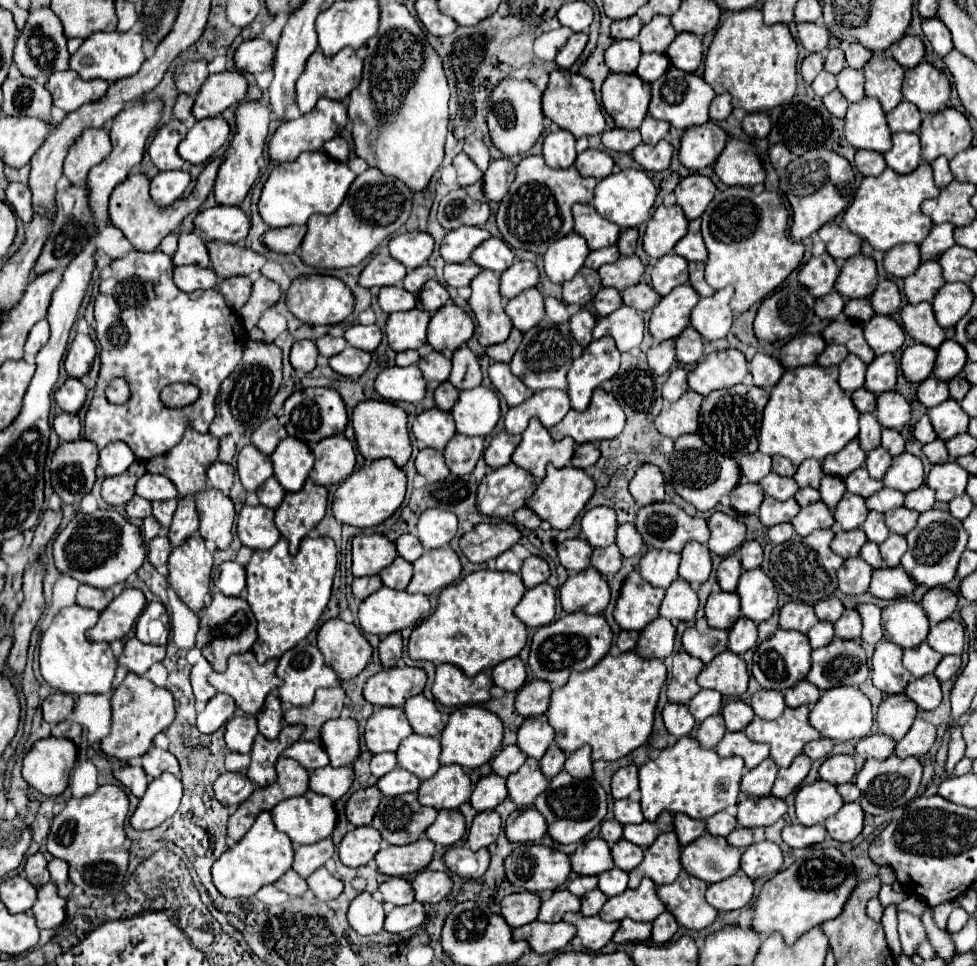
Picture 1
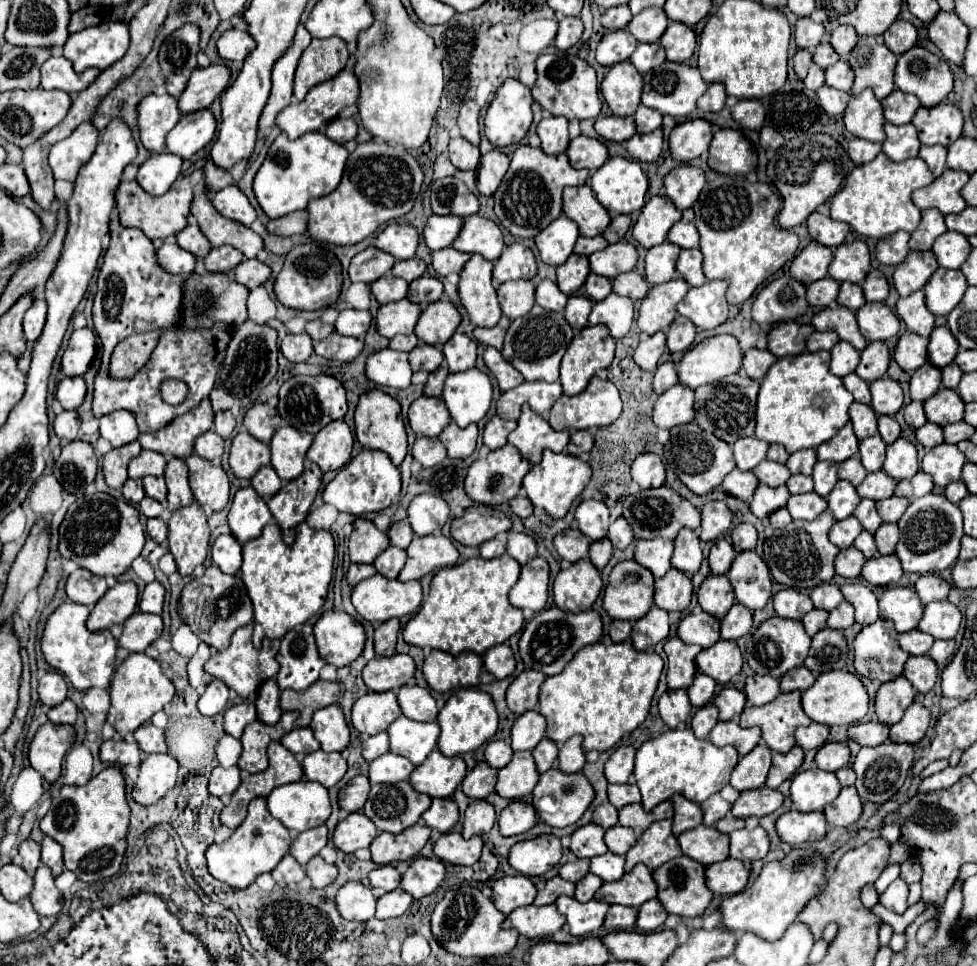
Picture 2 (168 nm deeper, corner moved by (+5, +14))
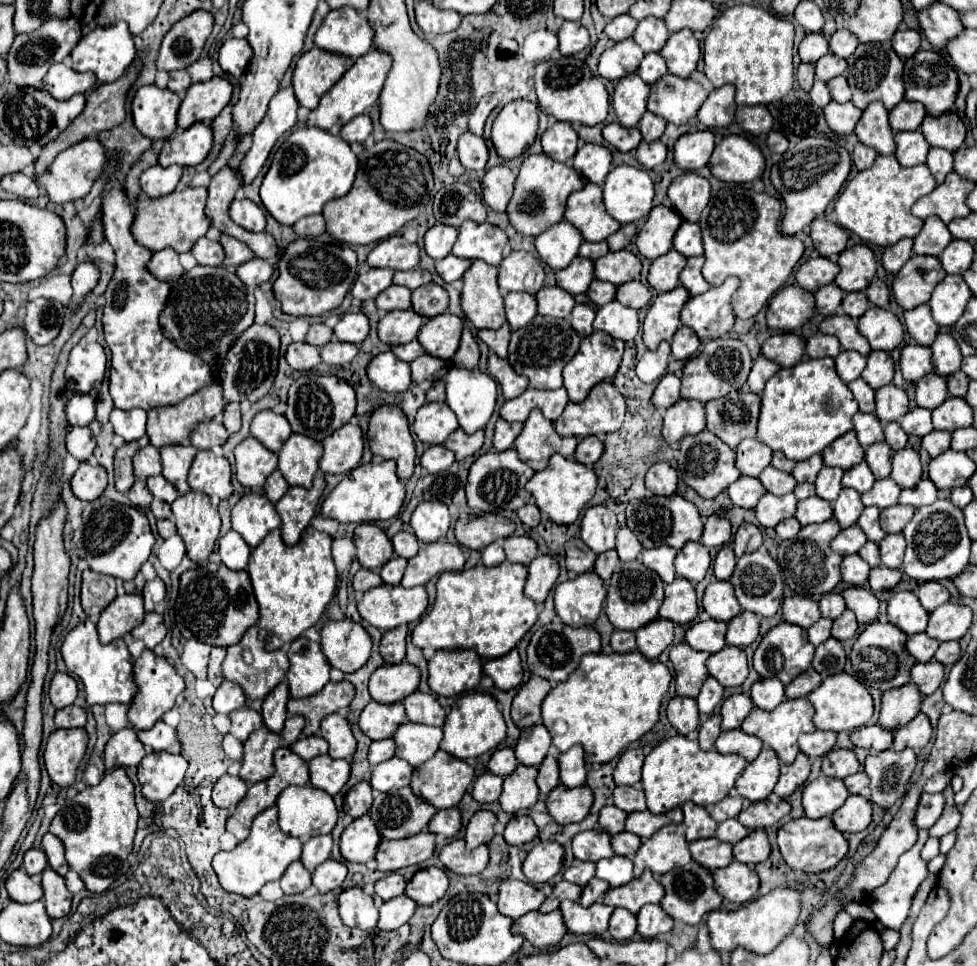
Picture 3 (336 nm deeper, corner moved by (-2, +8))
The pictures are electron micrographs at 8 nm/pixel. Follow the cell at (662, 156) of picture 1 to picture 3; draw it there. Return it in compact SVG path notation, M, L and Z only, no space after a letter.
M661 140L641 142L641 144L637 146L637 160L639 160L647 170L663 164L663 162L665 162L665 156L667 156L667 146L665 146Z

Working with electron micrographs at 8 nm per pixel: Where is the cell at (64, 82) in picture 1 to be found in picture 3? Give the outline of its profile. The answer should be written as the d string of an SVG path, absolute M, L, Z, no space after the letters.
M61 62L61 64L55 64L49 68L49 72L43 80L43 88L55 100L67 100L75 94L85 94L95 82L97 82L97 78L93 72L79 74Z

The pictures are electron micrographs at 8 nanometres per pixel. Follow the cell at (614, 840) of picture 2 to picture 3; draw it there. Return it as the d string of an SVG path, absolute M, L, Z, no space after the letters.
M619 832L611 838L613 852L619 856L627 856L627 858L635 856L635 852L639 850L639 844L641 844L641 838L631 832Z

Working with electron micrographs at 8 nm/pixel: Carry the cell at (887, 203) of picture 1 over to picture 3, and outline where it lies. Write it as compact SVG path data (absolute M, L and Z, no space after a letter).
M893 154L879 156L879 160L871 168L859 172L837 196L837 224L857 234L861 240L877 246L891 246L901 238L913 238L921 230L923 220L911 214L911 206L917 198L933 192L935 186L937 182L931 176L927 164L903 168Z

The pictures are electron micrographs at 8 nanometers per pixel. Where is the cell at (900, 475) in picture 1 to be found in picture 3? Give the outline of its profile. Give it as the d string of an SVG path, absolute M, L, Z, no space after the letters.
M903 448L895 452L891 478L899 484L899 488L915 488L921 476L923 476L923 470L921 470L921 460L917 450Z

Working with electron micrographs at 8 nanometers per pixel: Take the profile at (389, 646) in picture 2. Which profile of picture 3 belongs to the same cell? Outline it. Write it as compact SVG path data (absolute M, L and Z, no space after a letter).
M407 626L393 628L391 632L385 632L381 638L381 656L387 664L399 664L405 658L405 638L407 638Z

